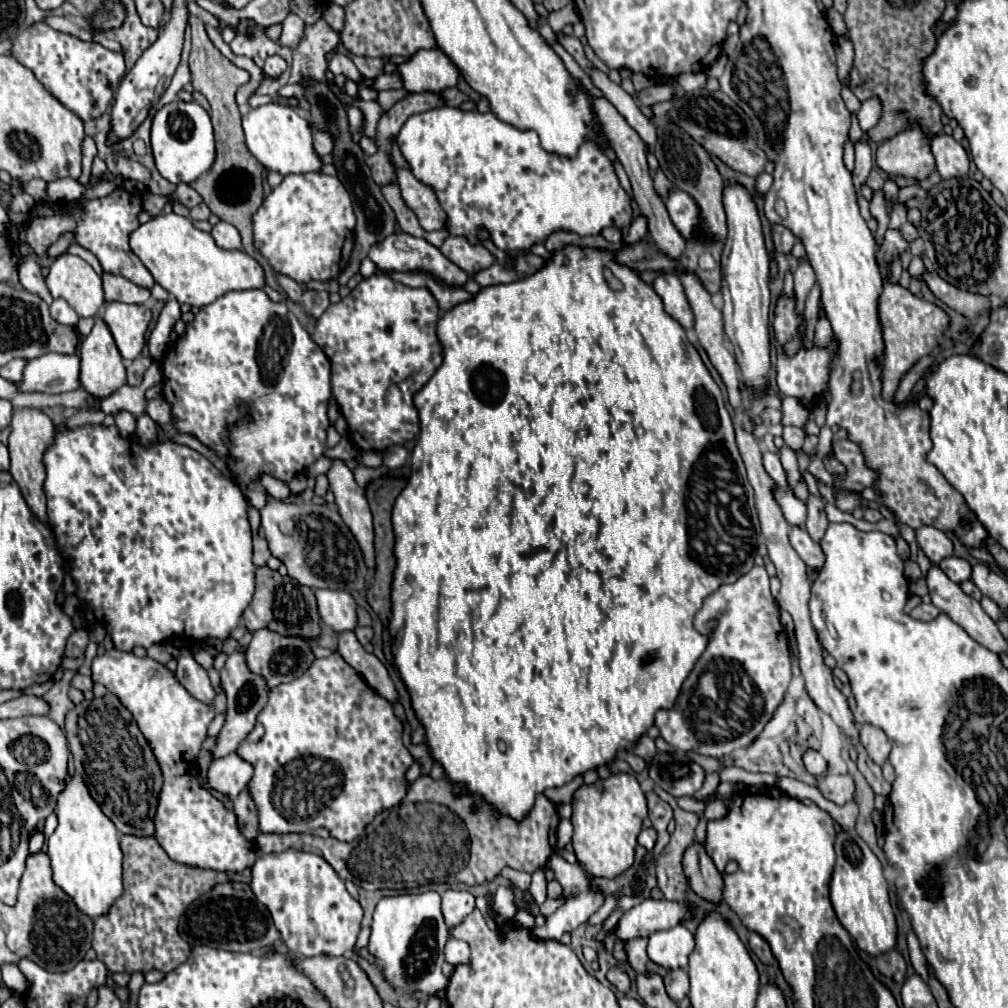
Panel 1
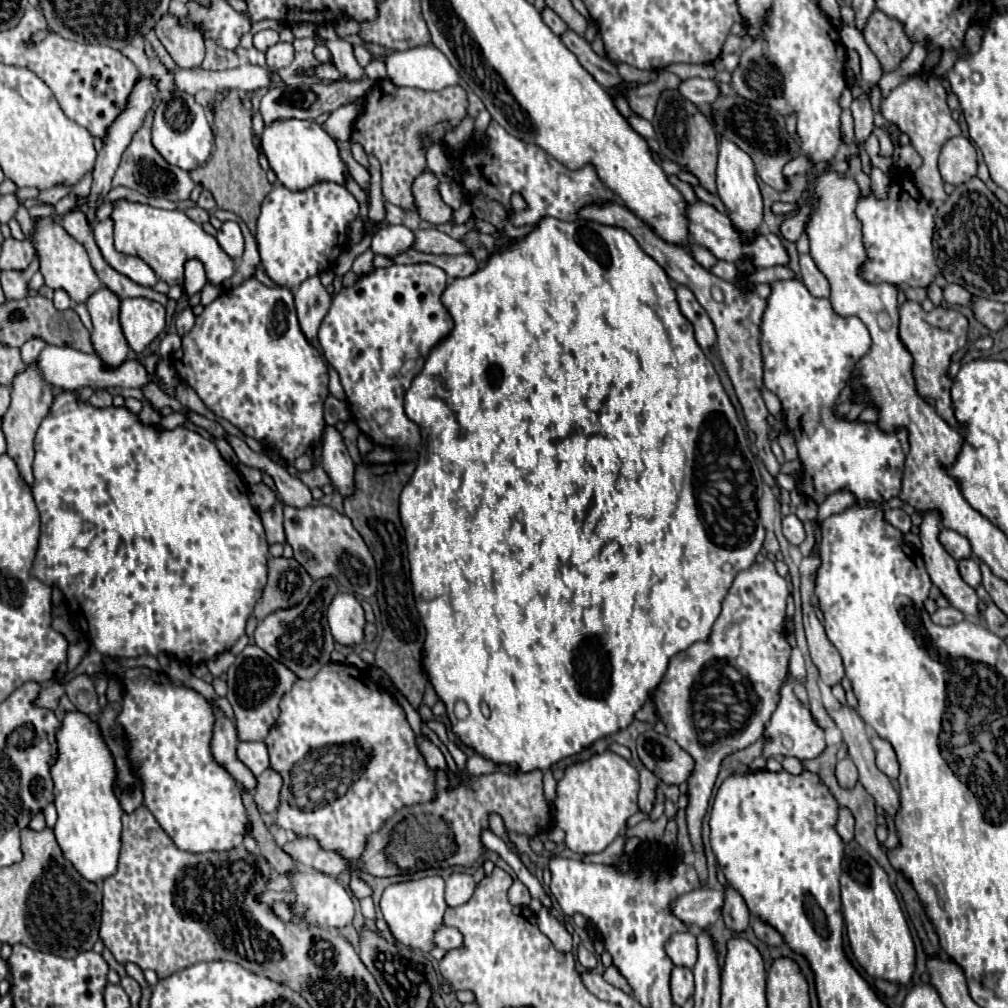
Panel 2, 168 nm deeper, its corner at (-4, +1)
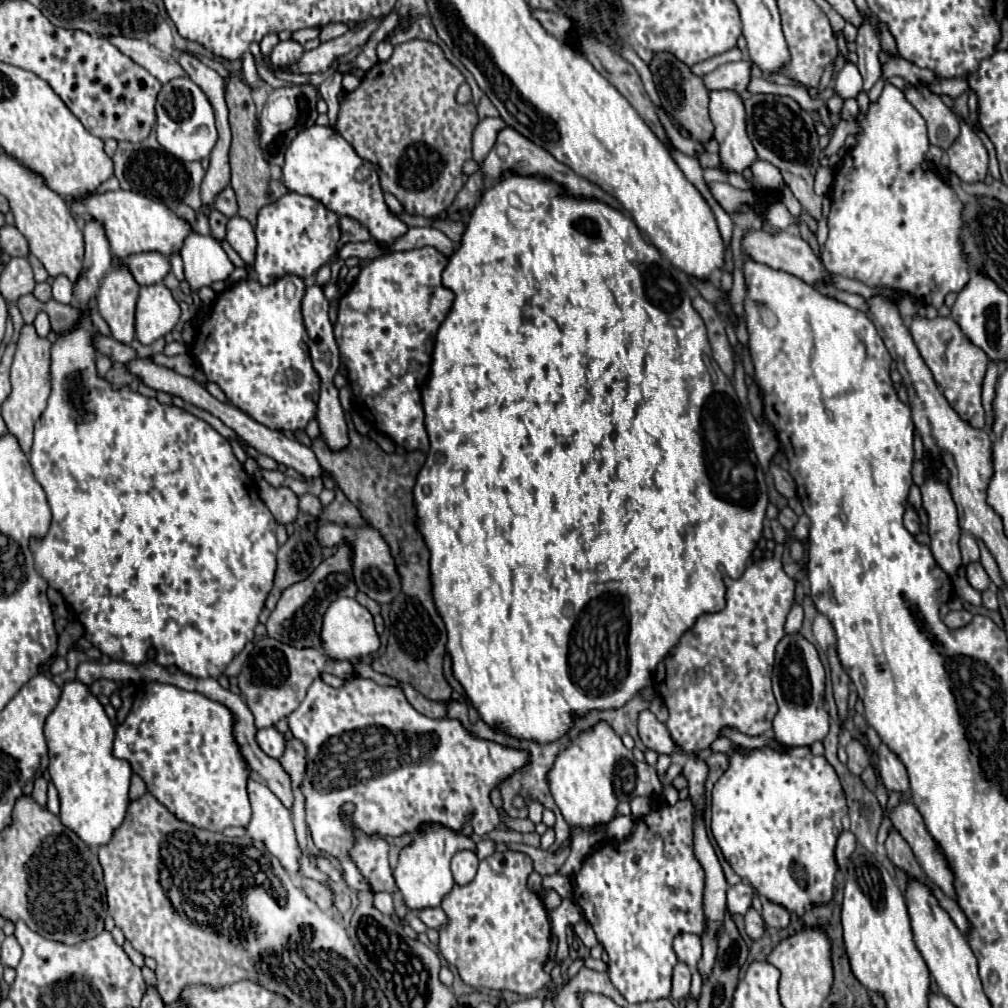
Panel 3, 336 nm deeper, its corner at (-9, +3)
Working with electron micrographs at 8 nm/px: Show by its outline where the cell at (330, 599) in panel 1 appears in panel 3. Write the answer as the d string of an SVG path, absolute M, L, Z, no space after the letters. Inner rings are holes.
M339 597L327 607L323 615L323 627L321 627L321 651L325 657L333 661L351 661L375 653L379 645L381 641L373 625L373 615L355 599Z

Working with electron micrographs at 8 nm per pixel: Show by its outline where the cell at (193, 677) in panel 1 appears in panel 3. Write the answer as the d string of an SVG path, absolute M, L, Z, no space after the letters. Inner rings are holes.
M249 779L249 797L251 797L251 807L253 807L253 817L249 821L247 835L263 841L265 847L281 861L283 869L291 875L297 877L299 873L299 861L301 861L301 849L295 837L295 829L293 829L293 821L291 821L291 811L287 807L283 807L283 803L269 791L269 787L265 787L265 783Z

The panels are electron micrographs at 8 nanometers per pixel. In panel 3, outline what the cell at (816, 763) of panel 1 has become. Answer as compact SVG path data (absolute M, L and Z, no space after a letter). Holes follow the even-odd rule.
M785 635L775 649L773 695L779 711L773 719L775 739L787 747L803 747L823 741L829 731L829 713L825 707L825 669L817 649L801 635Z

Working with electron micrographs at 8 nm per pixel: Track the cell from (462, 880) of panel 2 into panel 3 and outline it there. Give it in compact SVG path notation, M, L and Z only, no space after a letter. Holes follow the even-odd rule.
M459 851L453 855L453 861L451 861L451 873L453 873L453 879L461 885L469 883L473 879L473 875L477 873L477 855L473 851Z

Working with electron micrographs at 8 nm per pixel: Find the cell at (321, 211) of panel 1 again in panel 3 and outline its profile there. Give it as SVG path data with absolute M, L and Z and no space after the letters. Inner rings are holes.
M287 193L259 211L255 235L257 235L257 261L253 269L261 285L271 285L291 273L303 279L317 273L317 269L325 265L337 251L339 225L337 215L329 211L323 203L317 203L317 199Z

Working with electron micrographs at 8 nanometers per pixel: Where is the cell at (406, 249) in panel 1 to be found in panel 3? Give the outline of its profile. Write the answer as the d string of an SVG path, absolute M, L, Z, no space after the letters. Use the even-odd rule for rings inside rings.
M313 125L301 131L297 139L293 139L289 151L285 153L283 183L289 191L309 195L337 215L345 215L359 221L377 241L393 243L393 239L405 235L407 231L407 225L395 213L391 213L383 201L377 167L361 159L355 149L339 133L333 131L333 127ZM365 171L369 173L369 177L365 177Z

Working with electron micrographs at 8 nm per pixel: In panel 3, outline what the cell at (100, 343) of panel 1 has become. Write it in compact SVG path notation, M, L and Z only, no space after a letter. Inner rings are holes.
M117 265L103 279L97 291L97 309L109 323L113 337L131 343L135 337L135 303L139 285L125 265Z

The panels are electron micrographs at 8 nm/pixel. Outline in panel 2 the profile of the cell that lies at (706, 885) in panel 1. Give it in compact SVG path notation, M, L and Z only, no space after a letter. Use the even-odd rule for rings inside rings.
M724 887L724 907L722 907L722 917L726 921L726 927L732 931L744 931L750 923L750 913L748 907L742 899L742 895L732 887Z

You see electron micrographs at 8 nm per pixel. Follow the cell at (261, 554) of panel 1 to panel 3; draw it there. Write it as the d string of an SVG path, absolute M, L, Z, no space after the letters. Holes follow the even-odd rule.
M259 481L257 485L259 485L259 497L269 507L269 511L273 513L277 523L287 525L287 523L293 523L297 519L297 513L299 513L297 501L299 501L299 497L289 487L273 489L265 481Z

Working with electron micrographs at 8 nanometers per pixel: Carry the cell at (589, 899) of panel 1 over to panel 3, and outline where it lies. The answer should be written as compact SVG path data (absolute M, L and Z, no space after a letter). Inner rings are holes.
M691 797L679 799L675 805L653 799L651 811L635 821L635 829L629 837L617 843L599 845L573 875L575 881L575 903L581 907L583 917L593 927L597 941L609 955L609 977L611 983L629 1003L657 1001L669 997L671 971L677 963L673 951L673 939L677 933L688 931L701 936L707 929L703 911L703 889L705 871L693 853L693 819L695 805Z

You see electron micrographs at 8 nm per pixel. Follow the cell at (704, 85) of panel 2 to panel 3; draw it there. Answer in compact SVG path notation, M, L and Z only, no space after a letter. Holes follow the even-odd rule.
M741 59L735 63L725 63L717 67L713 73L705 75L703 81L709 91L713 91L713 87L721 87L743 93L751 81L751 61Z

